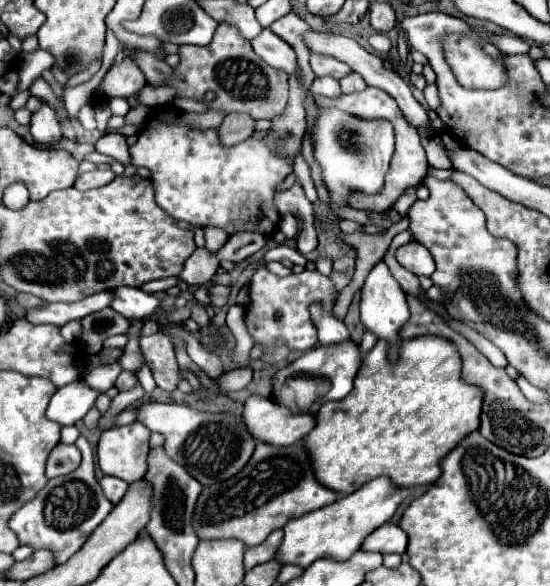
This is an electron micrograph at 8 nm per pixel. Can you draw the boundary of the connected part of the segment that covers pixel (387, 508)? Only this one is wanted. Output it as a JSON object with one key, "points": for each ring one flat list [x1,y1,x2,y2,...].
{"points":[[376,477,366,485,362,485,358,491,340,497,336,503,288,521,284,525,284,541,278,549,276,559,280,563,292,563,302,569,306,569,316,559,324,559,324,557,336,561,350,559,374,529,390,521,390,517,402,505,404,497,406,497,406,489,398,489,388,477]]}

